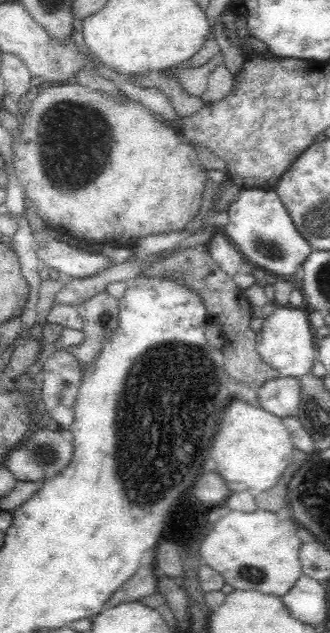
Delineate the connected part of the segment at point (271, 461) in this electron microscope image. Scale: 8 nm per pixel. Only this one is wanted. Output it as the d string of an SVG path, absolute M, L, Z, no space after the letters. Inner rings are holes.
M233 397L223 410L222 422L210 448L210 458L214 458L217 464L216 472L231 486L246 486L264 492L272 488L292 464L294 449L282 418L266 412L257 403Z

